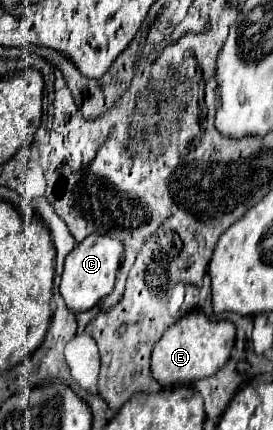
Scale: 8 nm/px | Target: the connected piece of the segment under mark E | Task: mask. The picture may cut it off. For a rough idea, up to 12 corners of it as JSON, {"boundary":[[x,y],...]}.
{"boundary":[[189,312],[155,344],[163,386],[207,378],[229,360],[233,322]]}

